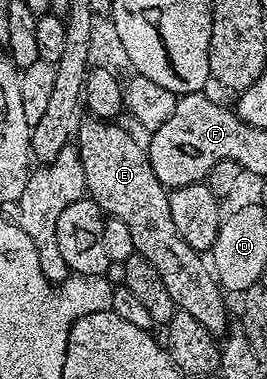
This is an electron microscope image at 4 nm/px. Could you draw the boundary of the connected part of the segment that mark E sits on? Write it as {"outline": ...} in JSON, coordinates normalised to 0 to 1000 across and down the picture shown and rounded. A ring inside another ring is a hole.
{"outline":[[[330,309],[322,317],[300,319],[288,346],[288,383],[296,391],[296,409],[303,412],[303,433],[318,443],[318,475],[326,478],[326,512],[348,530],[386,551],[390,567],[457,580],[461,588],[483,602],[483,615],[498,620],[498,654],[513,670],[543,675],[543,686],[558,686],[558,697],[573,697],[573,707],[588,707],[588,720],[603,728],[603,739],[618,739],[618,763],[633,768],[633,781],[648,781],[659,810],[693,823],[708,823],[708,834],[723,834],[723,844],[745,847],[753,855],[768,855],[768,865],[783,865],[783,876],[794,887],[820,897],[846,884],[858,868],[858,852],[850,852],[850,797],[839,768],[828,763],[820,744],[809,736],[809,726],[798,720],[794,704],[760,694],[764,673],[749,662],[708,654],[708,644],[693,644],[693,633],[678,633],[678,612],[663,612],[663,591],[648,591],[648,567],[633,562],[633,501],[603,485],[603,475],[588,475],[588,454],[573,454],[573,433],[551,420],[551,401],[539,377],[521,377],[498,356],[476,343],[457,343],[453,335],[431,332],[446,327],[419,327],[401,317],[375,317],[348,309]]]}

